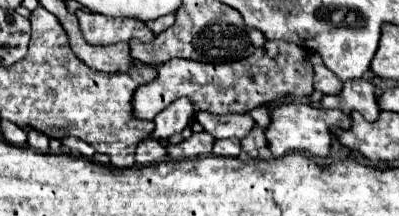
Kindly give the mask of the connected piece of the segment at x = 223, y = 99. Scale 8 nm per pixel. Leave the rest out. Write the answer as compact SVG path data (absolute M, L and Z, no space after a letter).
M267 40L251 56L229 64L207 64L185 58L169 60L159 66L159 76L151 84L137 88L133 96L135 116L153 120L163 108L177 98L189 98L193 102L193 120L201 110L213 114L249 112L259 104L273 102L285 96L311 96L313 94L313 68L307 60L307 50L285 40Z

